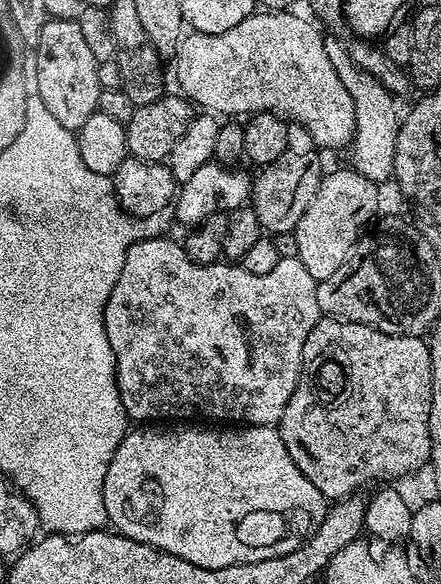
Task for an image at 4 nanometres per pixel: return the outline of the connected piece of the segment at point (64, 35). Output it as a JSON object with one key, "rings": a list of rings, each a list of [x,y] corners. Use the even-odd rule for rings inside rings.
{"rings":[[[56,24],[40,30],[35,59],[35,91],[45,108],[64,128],[77,132],[90,116],[97,113],[103,90],[98,80],[98,61],[76,24]]]}

